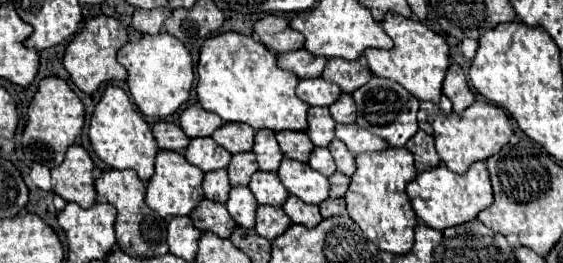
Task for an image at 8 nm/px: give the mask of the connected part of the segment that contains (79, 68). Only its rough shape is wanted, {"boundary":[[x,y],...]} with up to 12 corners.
{"boundary":[[97,16],[65,48],[73,84],[91,94],[125,80],[115,60],[129,40],[119,20]]}

